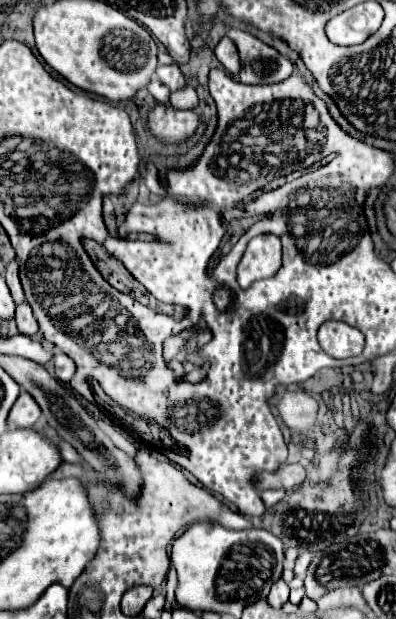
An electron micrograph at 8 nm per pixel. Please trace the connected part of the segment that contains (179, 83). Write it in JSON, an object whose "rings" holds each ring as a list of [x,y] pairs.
{"rings":[[[172,63],[172,65],[160,65],[160,67],[156,69],[156,77],[158,77],[170,91],[180,91],[180,89],[184,89],[184,85],[186,85],[186,79],[184,79],[184,75],[182,75],[182,71],[180,71],[180,67],[178,67],[176,63]]]}

